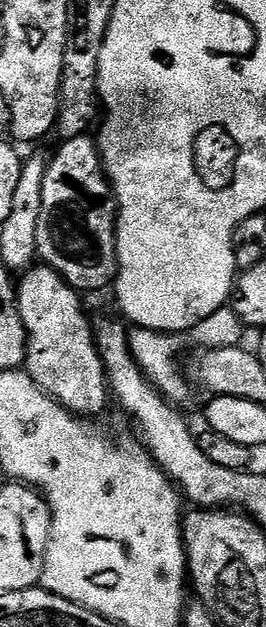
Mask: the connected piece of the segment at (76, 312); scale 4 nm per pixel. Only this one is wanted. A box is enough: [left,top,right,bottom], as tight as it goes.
[16,263,110,417]

